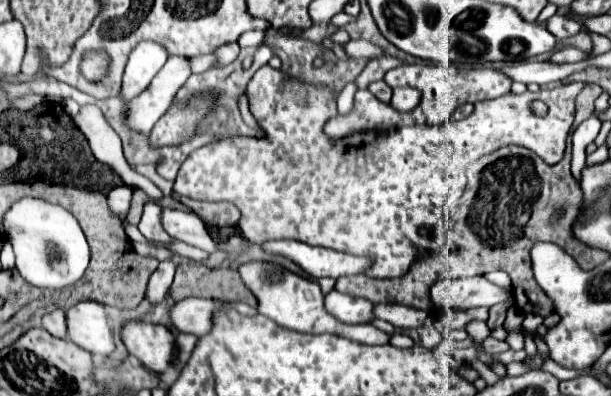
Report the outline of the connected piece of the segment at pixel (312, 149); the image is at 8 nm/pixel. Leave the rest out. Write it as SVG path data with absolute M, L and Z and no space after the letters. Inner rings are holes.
M262 66L254 76L252 80L248 82L248 102L250 102L250 112L252 116L256 118L256 122L260 124L260 128L268 134L266 140L258 140L258 138L244 138L244 136L236 136L236 138L224 138L224 140L216 140L204 148L198 148L194 150L186 160L184 164L180 166L180 172L176 176L176 182L174 182L174 188L172 192L178 194L178 196L188 196L188 198L194 198L194 200L206 200L206 202L232 202L234 206L238 206L238 210L242 212L240 220L238 220L238 228L242 230L242 234L250 240L250 242L268 242L268 240L284 240L284 238L290 238L290 240L298 240L298 242L306 242L306 244L312 244L312 246L324 246L324 248L332 248L332 250L340 250L340 252L346 252L346 254L356 254L356 256L370 256L372 258L372 266L366 274L374 276L374 278L400 278L404 274L408 274L410 266L422 256L422 254L428 254L428 252L436 252L436 250L444 250L446 242L444 242L444 234L452 227L453 224L457 223L446 223L444 220L444 202L446 202L446 196L448 196L448 186L446 186L446 180L444 180L444 174L442 174L442 156L484 156L484 154L490 154L502 146L510 146L510 144L518 144L518 146L524 146L532 152L536 152L544 162L548 164L556 164L562 160L564 156L564 150L566 150L566 138L568 138L568 132L572 128L572 122L574 122L574 112L576 112L576 106L574 106L574 100L576 96L580 94L580 90L584 88L586 84L580 84L580 82L572 82L572 84L562 84L558 88L552 88L552 90L538 90L538 92L524 92L524 94L504 94L500 98L494 98L494 100L482 100L482 102L476 102L474 106L474 112L464 118L464 120L458 120L458 122L444 122L440 126L406 126L406 128L398 128L394 132L366 132L366 134L350 134L346 138L338 138L338 140L332 140L332 138L326 138L324 132L322 132L322 122L326 122L326 114L336 114L336 100L332 96L332 92L320 88L320 86L306 86L306 84L300 84L296 80L288 80L288 76L280 70L274 70L270 66ZM542 98L548 98L548 114L546 116L536 116L530 108L530 102L532 100L542 100ZM420 226L428 226L430 228L430 236L424 238L418 234L418 228Z

